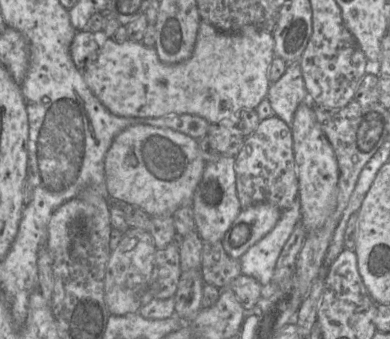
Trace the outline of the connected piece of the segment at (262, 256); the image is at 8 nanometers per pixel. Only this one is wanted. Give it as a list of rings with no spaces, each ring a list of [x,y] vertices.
[[[298,196],[289,209],[282,211],[275,227],[240,257],[241,273],[255,278],[262,286],[269,284],[280,253],[300,221]]]

